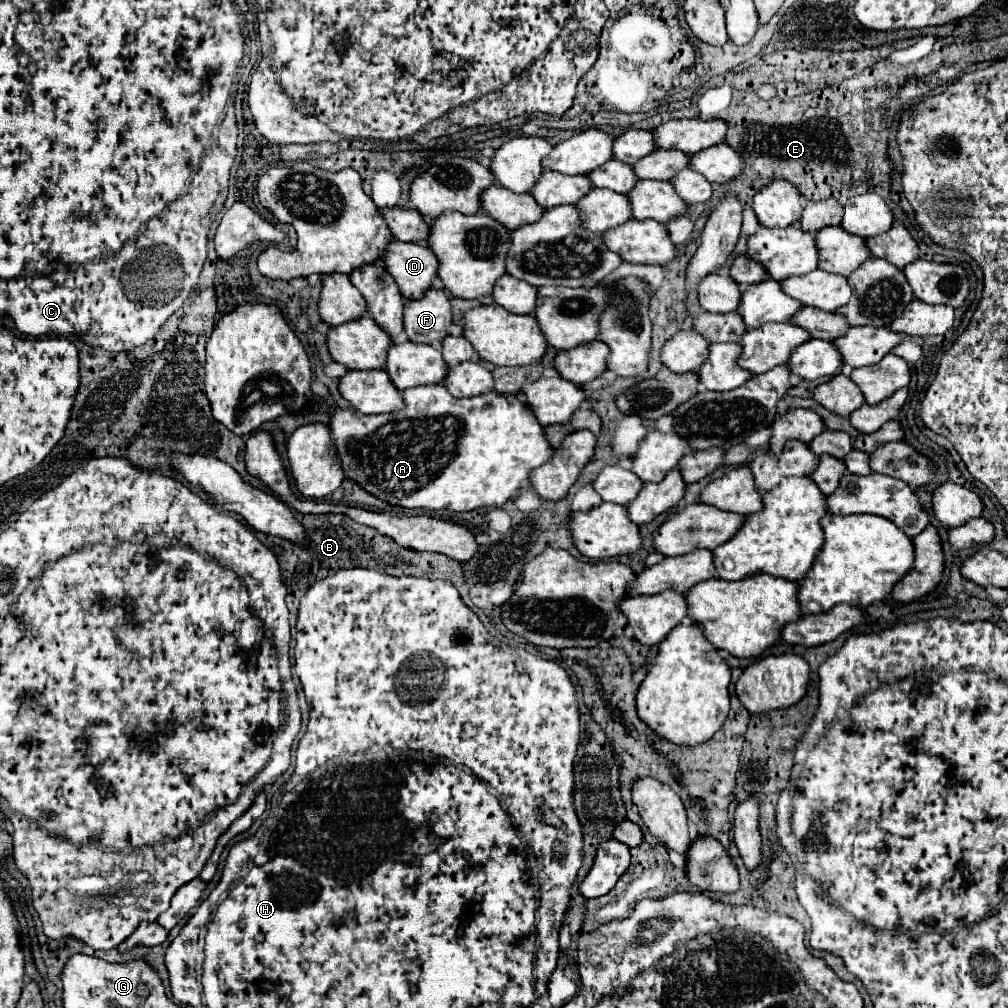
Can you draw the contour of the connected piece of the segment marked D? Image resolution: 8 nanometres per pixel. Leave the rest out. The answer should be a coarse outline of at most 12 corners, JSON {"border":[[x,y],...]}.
{"border":[[393,242],[383,262],[405,300],[439,278],[429,246]]}

